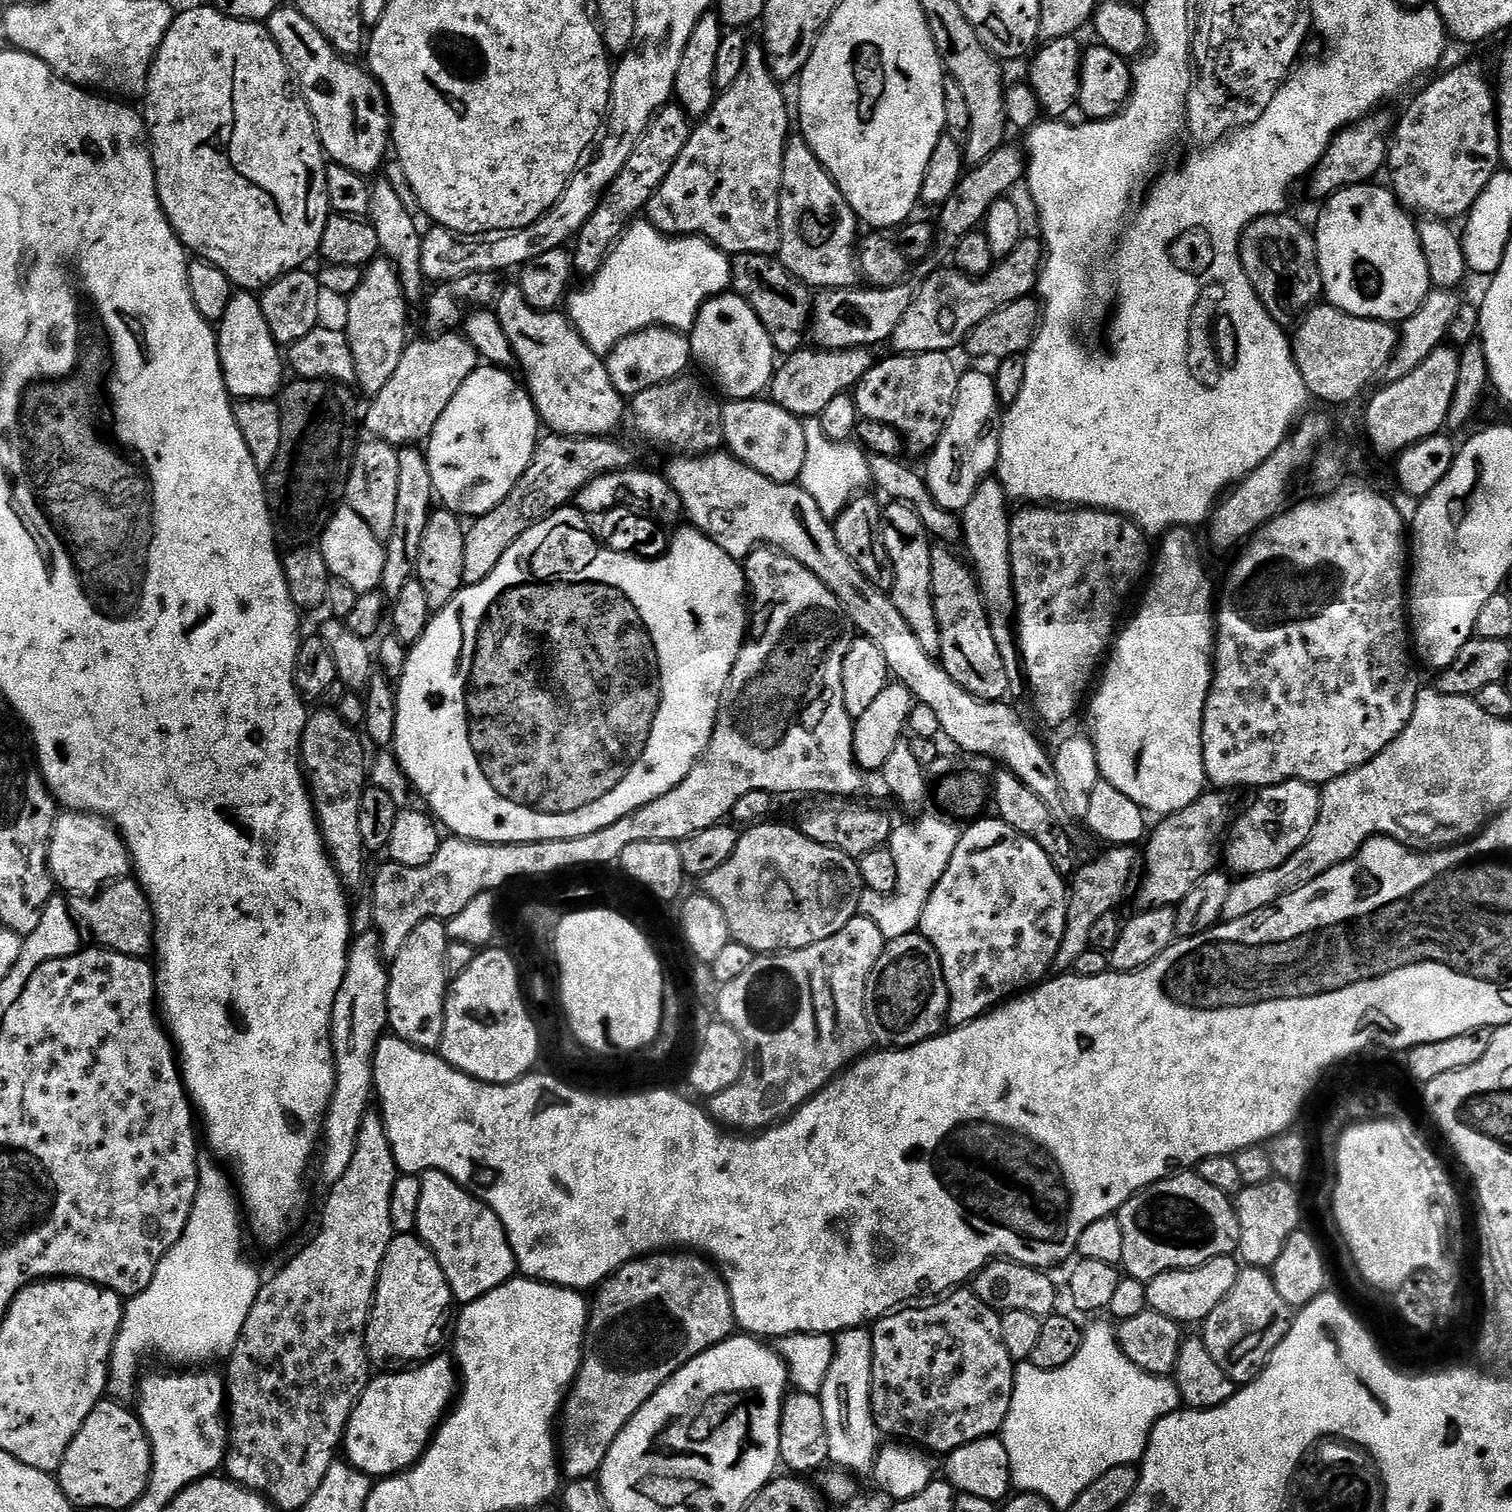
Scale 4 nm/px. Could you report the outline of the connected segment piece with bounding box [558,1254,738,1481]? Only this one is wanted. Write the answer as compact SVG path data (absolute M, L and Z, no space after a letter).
M653 1254L651 1256L642 1256L638 1260L631 1260L629 1264L622 1265L613 1276L609 1276L603 1284L599 1285L596 1294L596 1301L594 1299L591 1301L588 1313L588 1335L584 1338L584 1357L580 1359L580 1373L576 1375L576 1383L568 1389L568 1395L562 1409L562 1431L558 1436L558 1459L563 1475L569 1481L593 1479L599 1473L614 1438L618 1438L618 1434L630 1422L630 1418L634 1418L634 1414L638 1414L638 1410L642 1410L645 1402L678 1369L686 1366L698 1354L702 1354L711 1348L717 1348L723 1340L729 1340L738 1328L734 1306L726 1282L720 1277L719 1271L699 1254Z

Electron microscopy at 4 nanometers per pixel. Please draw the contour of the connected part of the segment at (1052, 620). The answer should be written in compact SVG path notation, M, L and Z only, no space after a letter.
M1052 506L1021 508L1024 509L1012 516L1012 593L1016 597L1016 638L1027 687L1030 692L1032 688L1036 695L1032 704L1041 722L1056 728L1075 714L1084 691L1086 696L1102 661L1109 655L1121 619L1120 602L1136 587L1139 589L1149 575L1150 540L1134 521L1116 512L1078 507L1071 510L1057 510Z

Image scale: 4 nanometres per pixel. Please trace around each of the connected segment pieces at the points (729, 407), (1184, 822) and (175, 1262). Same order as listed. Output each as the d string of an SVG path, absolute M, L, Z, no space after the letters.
M768 398L728 400L723 410L722 426L727 451L775 484L799 481L802 466L806 466L806 430L801 417L782 410Z
M1205 791L1199 800L1186 806L1186 810L1178 810L1163 817L1153 832L1151 829L1143 845L1144 852L1142 848L1144 877L1141 880L1139 877L1134 892L1137 909L1175 908L1182 902L1182 898L1186 898L1186 894L1190 894L1190 890L1194 890L1194 886L1198 886L1198 882L1202 882L1205 874L1217 867L1218 845L1225 839L1230 828L1228 804L1220 796L1223 795L1219 791Z
M211 1151L200 1152L198 1194L190 1210L190 1222L186 1222L186 1230L180 1241L168 1251L166 1258L162 1258L154 1274L154 1282L150 1282L145 1292L131 1297L124 1305L124 1317L112 1347L112 1365L108 1368L107 1395L117 1402L128 1402L131 1396L133 1399L137 1395L140 1363L152 1351L173 1360L176 1366L208 1366L211 1360L224 1362L232 1355L242 1334L242 1326L246 1326L246 1317L250 1315L260 1293L262 1275L244 1253L246 1224L240 1221L242 1204L234 1191L233 1181L231 1184L219 1167L221 1165Z

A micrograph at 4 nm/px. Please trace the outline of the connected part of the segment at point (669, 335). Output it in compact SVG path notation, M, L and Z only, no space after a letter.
M647 328L630 334L618 342L618 346L606 357L608 373L621 396L631 398L650 390L650 386L677 379L689 371L693 363L692 341L685 333L674 328Z

